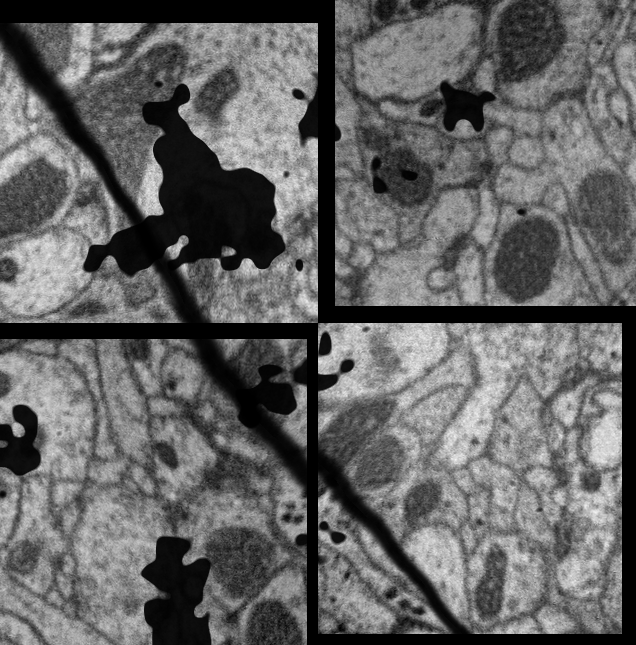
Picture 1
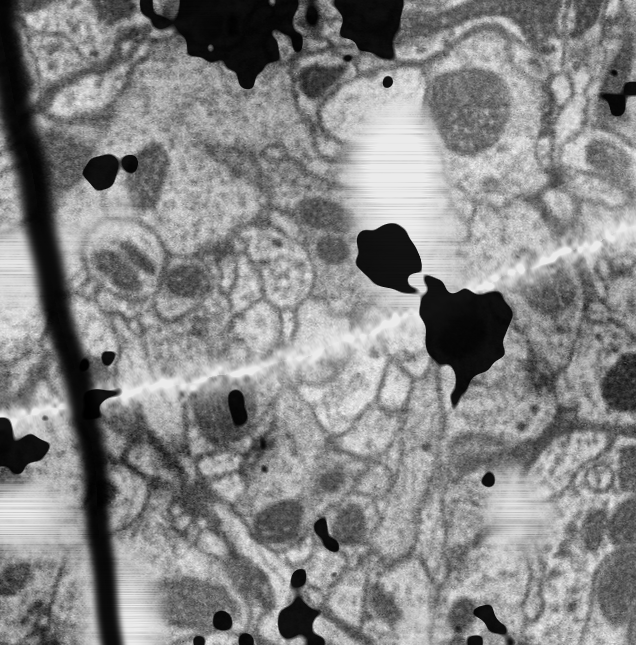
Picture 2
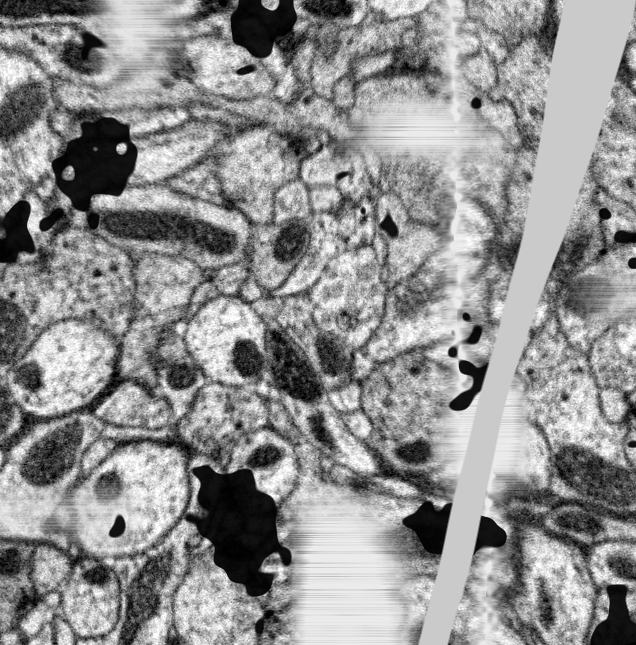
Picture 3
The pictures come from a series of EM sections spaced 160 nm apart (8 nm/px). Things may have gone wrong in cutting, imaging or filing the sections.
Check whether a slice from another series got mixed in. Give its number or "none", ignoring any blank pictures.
none

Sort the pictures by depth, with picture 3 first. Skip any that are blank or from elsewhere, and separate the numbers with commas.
3, 2, 1

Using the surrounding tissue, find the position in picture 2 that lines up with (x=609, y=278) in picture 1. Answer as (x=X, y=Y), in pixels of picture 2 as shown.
(x=547, y=341)

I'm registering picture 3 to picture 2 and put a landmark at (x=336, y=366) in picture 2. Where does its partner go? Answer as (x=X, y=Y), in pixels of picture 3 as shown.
(x=416, y=286)

